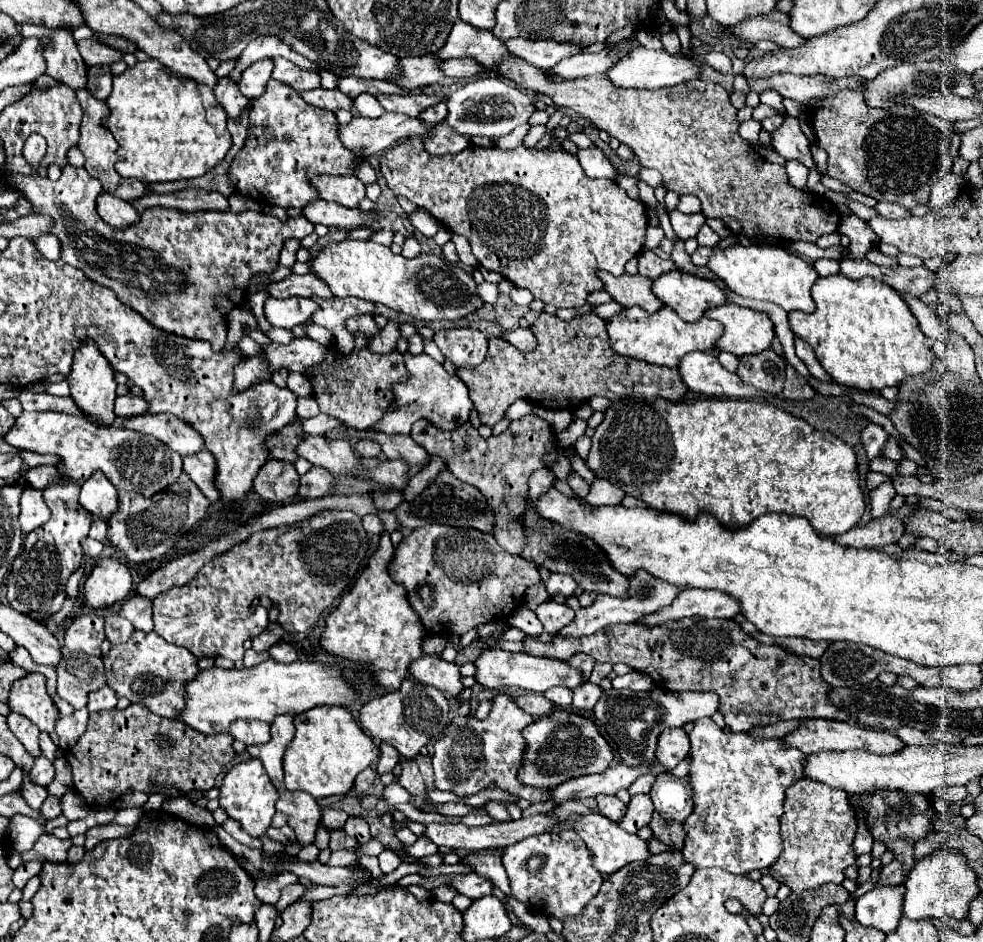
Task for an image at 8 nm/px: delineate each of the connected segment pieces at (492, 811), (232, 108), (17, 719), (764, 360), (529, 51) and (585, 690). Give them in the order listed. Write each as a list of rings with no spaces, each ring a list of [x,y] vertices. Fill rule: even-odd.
[[[493,799],[485,801],[485,811],[487,811],[493,819],[497,819],[497,821],[509,821],[509,819],[511,819],[509,813],[507,813],[507,809],[505,809],[505,805],[503,805],[501,801],[493,801]]]
[[[223,77],[215,89],[215,97],[217,101],[221,101],[221,105],[225,107],[229,117],[239,117],[241,111],[245,109],[245,105],[249,105],[251,101],[239,91],[239,85],[231,79],[231,77]]]
[[[9,713],[7,725],[9,725],[9,729],[13,731],[13,735],[25,745],[25,749],[27,749],[33,757],[39,757],[39,755],[41,755],[39,741],[37,741],[37,737],[39,737],[37,725],[33,725],[27,717],[17,715],[17,713]]]
[[[767,349],[765,353],[743,357],[737,375],[747,385],[779,395],[785,383],[785,363],[773,349]]]
[[[513,37],[509,41],[503,41],[503,45],[513,55],[529,61],[531,65],[537,65],[539,69],[549,69],[557,65],[561,59],[581,51],[581,45],[561,45],[555,41],[539,41],[539,39],[523,39],[523,37]]]
[[[585,683],[573,691],[572,707],[577,711],[591,711],[601,697],[601,687],[593,683]]]

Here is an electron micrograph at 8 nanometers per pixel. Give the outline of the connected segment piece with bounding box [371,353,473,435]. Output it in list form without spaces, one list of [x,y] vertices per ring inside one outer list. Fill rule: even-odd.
[[[405,353],[405,367],[409,371],[409,381],[393,385],[395,403],[391,405],[391,411],[381,421],[377,421],[377,425],[371,427],[375,433],[385,433],[385,435],[409,433],[411,425],[421,417],[429,419],[435,427],[443,431],[455,431],[457,427],[469,423],[473,401],[469,397],[467,385],[457,375],[447,373],[443,365],[437,363],[433,357],[429,357],[427,353],[421,355]]]

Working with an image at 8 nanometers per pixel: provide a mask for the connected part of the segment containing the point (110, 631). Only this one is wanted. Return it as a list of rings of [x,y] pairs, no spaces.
[[[109,615],[105,619],[105,637],[109,639],[111,645],[119,645],[119,643],[129,641],[133,631],[135,631],[133,625],[119,615]]]

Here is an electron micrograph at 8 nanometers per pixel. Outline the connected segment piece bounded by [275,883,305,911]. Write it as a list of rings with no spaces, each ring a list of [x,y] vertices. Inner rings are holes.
[[[297,883],[297,885],[287,885],[283,891],[281,891],[281,899],[277,901],[277,909],[287,909],[293,901],[297,901],[301,895],[303,895],[303,891],[305,891],[305,887],[301,885],[301,883]]]

